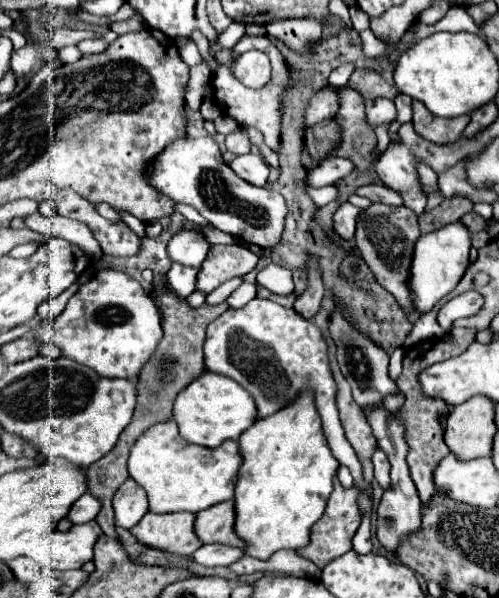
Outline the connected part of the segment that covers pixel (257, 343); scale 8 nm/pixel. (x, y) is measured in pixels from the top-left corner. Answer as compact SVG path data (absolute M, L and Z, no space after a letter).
M253 298L243 308L229 308L217 320L213 320L207 328L205 340L205 366L209 372L225 374L237 380L243 388L249 390L253 396L259 418L271 416L283 406L287 406L293 398L297 398L299 390L311 388L315 392L315 404L323 418L323 430L333 450L333 456L349 468L355 488L359 490L357 504L361 510L361 526L353 536L353 550L359 554L371 552L371 484L363 478L361 462L347 442L341 422L337 420L337 406L335 406L335 380L329 368L327 358L327 344L321 336L319 326L299 316L295 310L283 308L271 300Z

